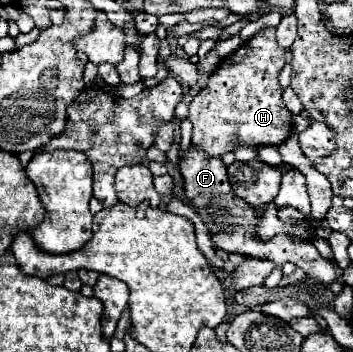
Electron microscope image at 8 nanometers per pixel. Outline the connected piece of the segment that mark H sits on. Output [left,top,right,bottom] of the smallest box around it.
[189,28,291,156]

